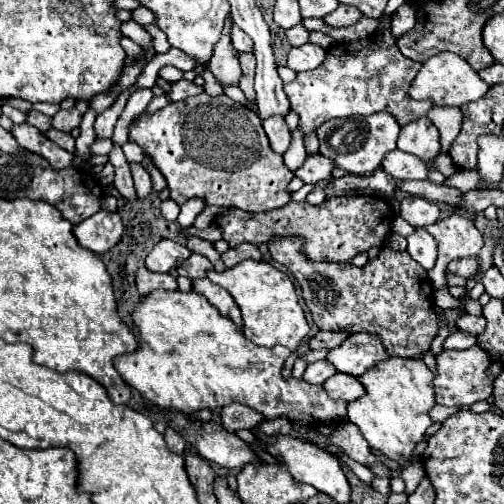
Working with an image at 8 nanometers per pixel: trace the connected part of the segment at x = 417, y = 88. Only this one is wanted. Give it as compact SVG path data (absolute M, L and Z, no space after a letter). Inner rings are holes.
M438 53L434 57L430 57L420 73L416 75L412 87L410 87L410 95L412 99L432 99L436 105L440 107L460 107L464 103L470 101L478 101L480 97L484 97L484 93L488 91L488 85L480 79L480 75L458 55L454 53Z

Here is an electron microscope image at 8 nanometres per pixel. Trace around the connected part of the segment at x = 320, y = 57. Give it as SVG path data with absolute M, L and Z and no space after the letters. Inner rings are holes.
M302 45L302 47L292 47L288 53L288 67L296 73L300 71L310 71L314 69L316 63L322 63L326 57L326 51L320 49L320 45Z

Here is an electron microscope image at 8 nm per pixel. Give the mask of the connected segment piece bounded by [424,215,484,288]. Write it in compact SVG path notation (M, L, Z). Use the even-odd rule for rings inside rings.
M450 215L434 225L424 227L438 243L436 267L428 271L435 288L446 287L446 267L452 259L478 255L482 249L482 233L474 227L474 221L462 215Z

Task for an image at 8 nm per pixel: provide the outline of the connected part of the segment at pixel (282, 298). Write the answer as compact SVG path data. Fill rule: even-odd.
M246 259L244 263L238 263L236 267L226 269L222 273L216 273L214 269L210 269L208 279L212 283L218 283L220 287L224 287L238 303L238 307L242 311L246 339L250 339L256 345L264 345L264 347L284 345L290 349L291 356L286 360L282 373L285 378L290 377L294 362L298 357L295 351L310 333L310 327L306 323L302 307L298 305L296 289L294 289L294 283L290 281L290 277L284 271L278 271L270 263Z

